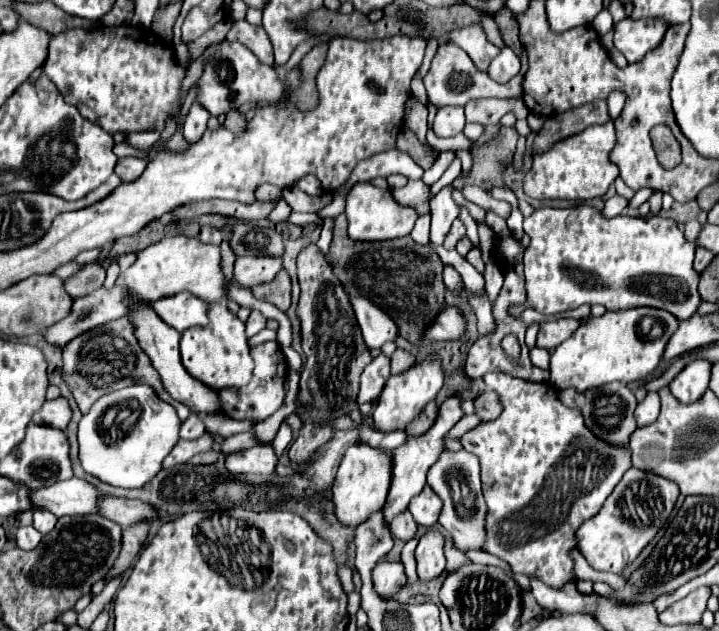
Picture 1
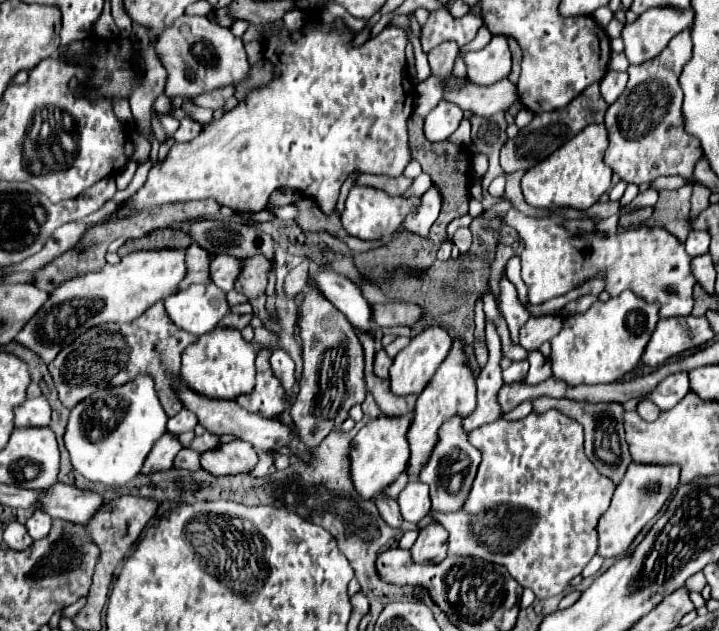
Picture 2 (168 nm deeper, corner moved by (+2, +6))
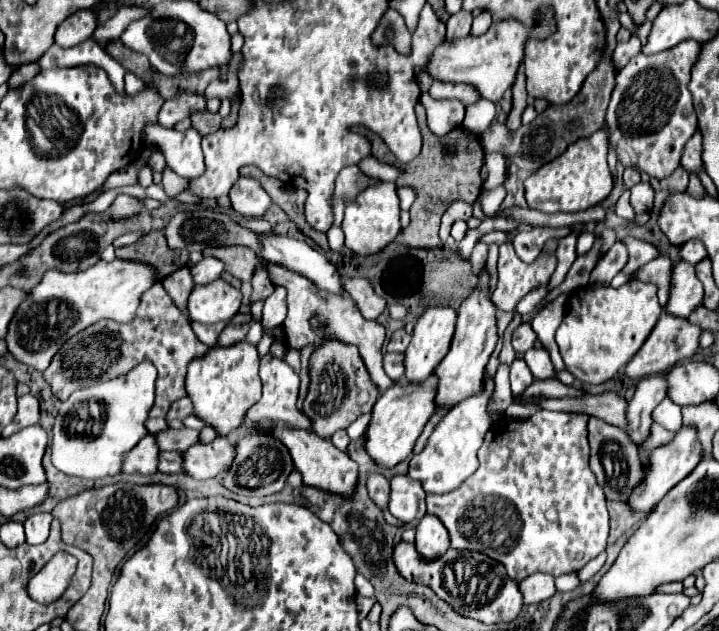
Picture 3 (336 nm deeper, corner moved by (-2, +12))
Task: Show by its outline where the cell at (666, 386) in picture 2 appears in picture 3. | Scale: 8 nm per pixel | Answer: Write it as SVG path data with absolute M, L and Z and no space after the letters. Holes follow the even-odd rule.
M666 374L646 376L638 382L634 398L628 402L628 434L634 444L642 444L652 426L652 410L668 396Z

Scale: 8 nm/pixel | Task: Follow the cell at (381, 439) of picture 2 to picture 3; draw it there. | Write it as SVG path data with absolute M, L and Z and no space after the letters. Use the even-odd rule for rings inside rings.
M436 376L420 384L396 384L388 392L380 394L372 408L372 420L366 432L366 450L380 468L394 468L412 454L416 438L422 434L424 424L434 414L434 396L436 396Z

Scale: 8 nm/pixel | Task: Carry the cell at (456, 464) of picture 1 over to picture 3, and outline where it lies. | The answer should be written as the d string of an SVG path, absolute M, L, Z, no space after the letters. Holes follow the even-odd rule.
M490 377L486 379L485 390L480 396L472 396L470 400L462 400L456 404L434 428L432 436L428 438L426 448L412 456L410 460L410 470L408 476L416 478L424 484L424 490L428 494L446 494L456 490L470 474L476 472L478 468L478 450L484 442L486 432L492 426L492 420L488 416L488 400L494 391L494 380Z

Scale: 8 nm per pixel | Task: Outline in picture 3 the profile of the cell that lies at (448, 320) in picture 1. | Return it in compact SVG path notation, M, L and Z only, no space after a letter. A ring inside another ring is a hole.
M350 278L344 282L344 286L348 296L358 304L362 316L368 320L376 320L384 312L386 300L374 292L372 284L366 278Z

